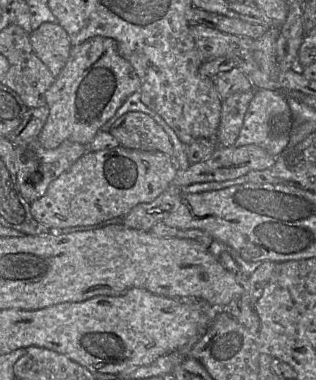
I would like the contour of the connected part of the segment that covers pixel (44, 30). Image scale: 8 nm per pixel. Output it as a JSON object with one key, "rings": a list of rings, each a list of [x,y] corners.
{"rings":[[[45,22],[30,34],[30,42],[36,56],[56,78],[72,49],[67,32],[59,23]]]}

